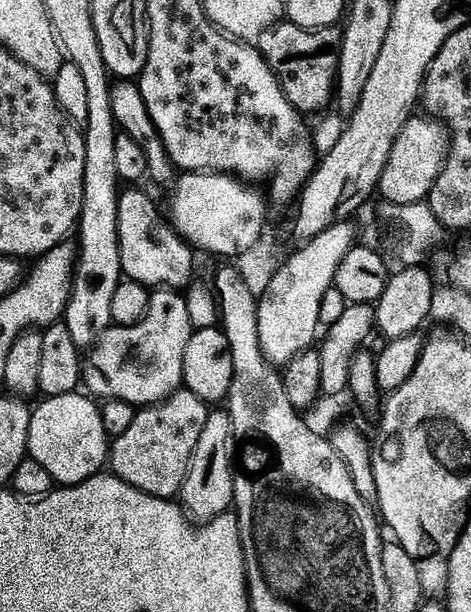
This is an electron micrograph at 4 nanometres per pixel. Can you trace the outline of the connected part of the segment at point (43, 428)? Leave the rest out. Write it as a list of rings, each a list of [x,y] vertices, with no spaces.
[[[86,393],[55,394],[44,402],[34,403],[27,433],[28,455],[39,464],[56,483],[75,486],[81,480],[100,473],[109,458],[109,436],[105,432],[100,403]]]

